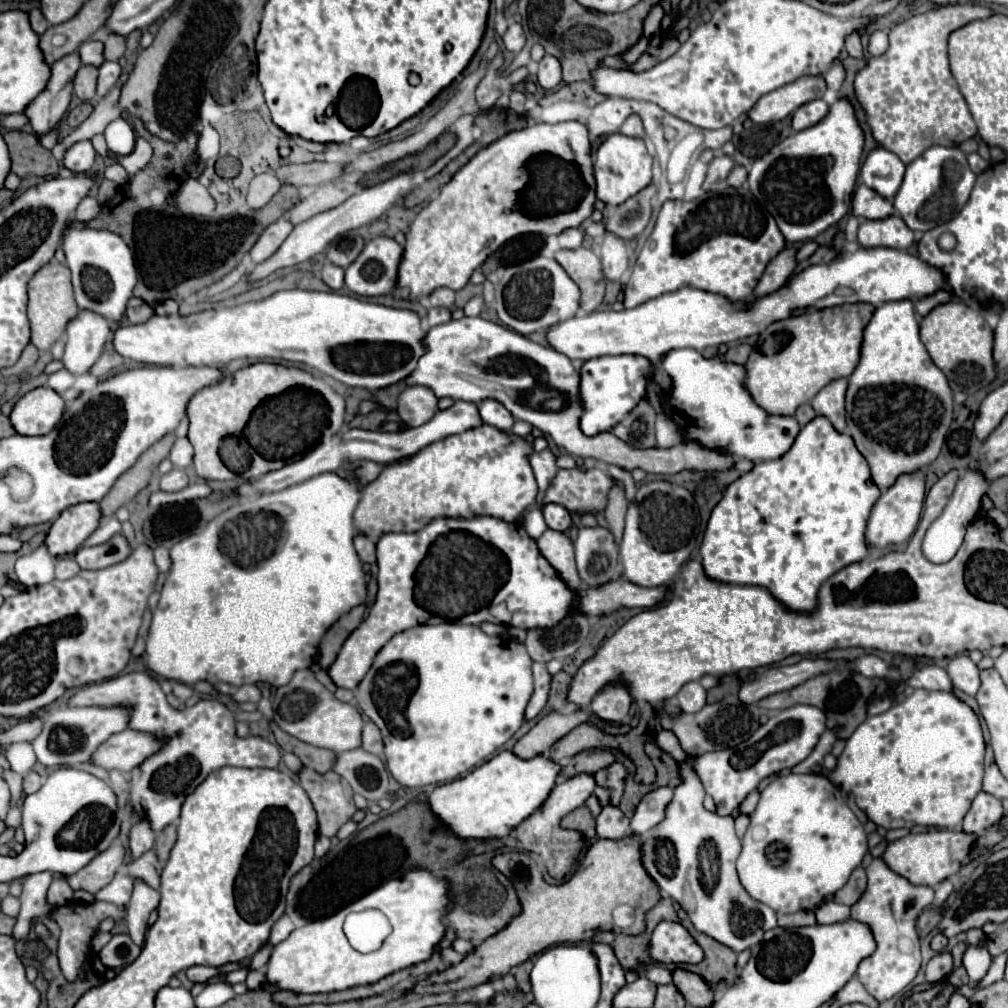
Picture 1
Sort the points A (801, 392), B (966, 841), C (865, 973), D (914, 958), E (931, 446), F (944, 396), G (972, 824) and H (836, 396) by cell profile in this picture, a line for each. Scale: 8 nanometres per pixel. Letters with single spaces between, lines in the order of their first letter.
A
B
C D
E F
G
H

